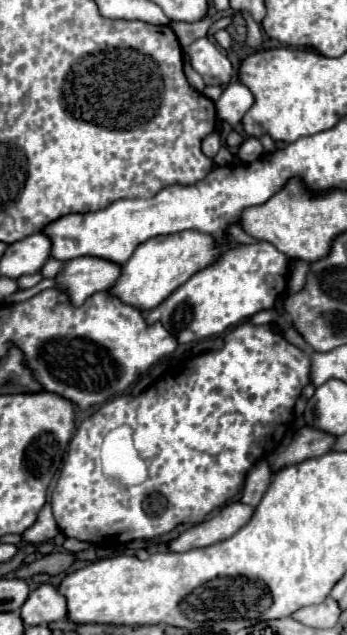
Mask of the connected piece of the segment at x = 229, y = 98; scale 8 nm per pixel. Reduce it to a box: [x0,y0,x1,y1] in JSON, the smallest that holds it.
[215,83,253,125]

